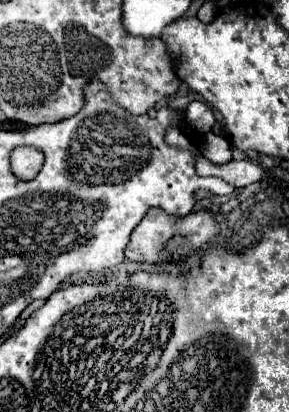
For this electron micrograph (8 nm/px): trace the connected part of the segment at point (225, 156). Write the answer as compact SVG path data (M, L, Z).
M214 133L202 135L200 153L202 153L208 161L212 161L212 163L216 163L216 165L224 165L224 163L228 163L228 161L232 159L232 147L230 147L230 143L228 143L224 137L214 135Z

